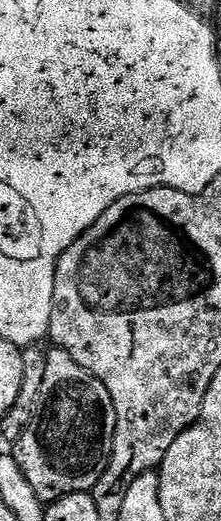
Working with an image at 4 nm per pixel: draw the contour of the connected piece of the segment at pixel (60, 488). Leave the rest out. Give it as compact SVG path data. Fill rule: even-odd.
M57 347L46 354L44 363L44 387L40 387L39 411L34 421L24 431L24 435L16 442L16 456L20 463L20 471L24 471L24 479L28 479L32 491L44 503L59 501L64 495L73 493L90 493L95 483L104 475L108 467L108 459L112 455L112 443L116 431L116 411L112 407L112 395L108 395L108 387L100 379L96 379L68 351Z

